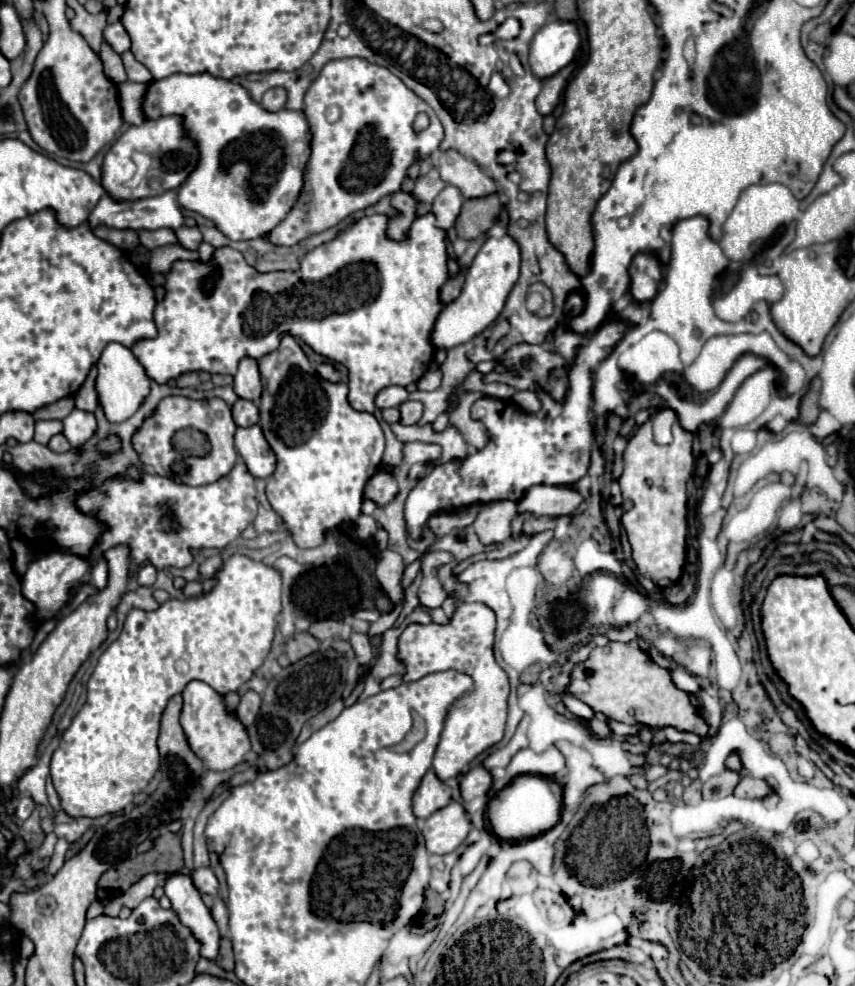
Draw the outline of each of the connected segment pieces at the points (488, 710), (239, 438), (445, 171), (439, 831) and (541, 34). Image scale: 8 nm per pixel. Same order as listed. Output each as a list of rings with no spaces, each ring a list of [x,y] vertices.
[[[462,603],[448,625],[410,625],[400,637],[400,659],[406,663],[404,681],[414,681],[414,677],[448,669],[466,673],[474,679],[474,689],[450,709],[434,755],[432,767],[442,781],[458,777],[474,757],[496,745],[504,735],[510,685],[504,669],[496,663],[492,653],[494,629],[496,617],[490,607],[482,603]]]
[[[260,425],[238,429],[234,441],[238,455],[254,477],[268,479],[276,471],[276,455],[264,439]]]
[[[444,151],[438,159],[438,171],[442,181],[458,187],[466,199],[496,193],[494,179],[488,177],[472,159],[466,159],[458,151]]]
[[[452,801],[450,805],[442,807],[440,811],[432,813],[424,827],[424,839],[426,839],[426,849],[436,855],[446,855],[452,853],[470,833],[472,823],[466,817],[466,809],[462,803]]]
[[[550,19],[532,39],[530,67],[536,77],[552,77],[566,67],[580,47],[580,29],[574,21]]]

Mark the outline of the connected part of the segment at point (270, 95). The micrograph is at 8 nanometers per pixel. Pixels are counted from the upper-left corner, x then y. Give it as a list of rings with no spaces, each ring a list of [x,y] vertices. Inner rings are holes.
[[[276,87],[276,89],[270,89],[264,93],[260,105],[266,109],[266,111],[282,111],[284,105],[286,105],[286,91]]]

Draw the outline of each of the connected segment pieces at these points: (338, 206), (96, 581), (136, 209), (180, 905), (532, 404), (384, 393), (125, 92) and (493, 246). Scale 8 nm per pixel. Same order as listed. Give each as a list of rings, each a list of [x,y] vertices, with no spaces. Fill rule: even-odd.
[[[366,59],[326,63],[310,85],[304,101],[304,113],[312,129],[312,155],[298,203],[288,217],[268,233],[268,239],[276,245],[296,245],[306,235],[326,231],[350,213],[400,191],[416,155],[420,161],[430,157],[444,139],[444,127],[432,107],[386,67],[368,63]],[[418,113],[430,117],[430,125],[422,131],[414,131]]]
[[[98,559],[90,567],[90,583],[96,589],[104,589],[106,587],[106,581],[108,581],[108,565],[106,565],[104,559]]]
[[[166,191],[162,195],[156,195],[156,197],[146,197],[146,199],[136,199],[136,201],[118,201],[114,199],[112,195],[104,195],[96,209],[90,213],[88,217],[90,225],[96,227],[98,223],[104,223],[108,227],[116,227],[116,229],[136,229],[136,231],[142,231],[142,229],[178,229],[178,227],[194,227],[194,219],[190,217],[184,217],[182,215],[182,207],[176,199],[176,191]]]
[[[172,875],[166,881],[164,891],[172,901],[172,909],[178,913],[180,921],[190,927],[194,937],[202,943],[200,955],[214,961],[218,957],[220,933],[208,907],[202,903],[200,893],[192,885],[192,879],[188,875]]]
[[[516,391],[516,395],[512,397],[524,411],[528,413],[538,413],[540,411],[540,399],[534,391]]]
[[[386,387],[376,395],[376,407],[386,409],[386,407],[398,407],[408,399],[408,391],[404,387]]]
[[[124,81],[118,85],[120,91],[120,105],[122,105],[122,119],[130,125],[140,125],[144,121],[142,113],[142,101],[144,101],[144,91],[148,89],[148,83],[134,83],[134,81]]]
[[[504,235],[500,239],[490,237],[478,251],[470,269],[466,271],[460,295],[452,303],[444,305],[444,309],[436,317],[436,323],[430,335],[432,347],[434,349],[458,347],[460,343],[468,343],[472,337],[480,335],[488,325],[492,325],[506,303],[504,295],[510,293],[514,283],[518,281],[518,269],[520,269],[518,243],[510,235]],[[450,307],[452,307],[452,315],[448,313],[448,319],[446,319],[446,311],[450,311]]]

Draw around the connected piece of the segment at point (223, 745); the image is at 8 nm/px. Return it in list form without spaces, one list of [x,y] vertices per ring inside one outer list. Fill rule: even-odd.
[[[192,681],[184,689],[182,697],[184,697],[184,707],[182,707],[180,723],[192,751],[204,761],[204,765],[212,771],[224,771],[242,763],[244,755],[250,751],[250,739],[246,727],[238,721],[238,717],[226,711],[222,695],[218,695],[212,687],[208,687],[202,681]]]

